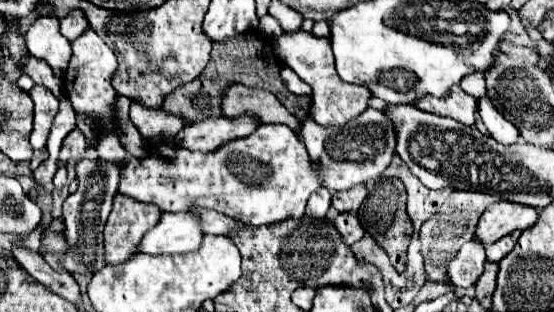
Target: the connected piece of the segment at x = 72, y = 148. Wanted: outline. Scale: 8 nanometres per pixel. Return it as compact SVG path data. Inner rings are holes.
M75 128L61 146L59 160L81 160L81 156L87 154L87 138L79 128Z

